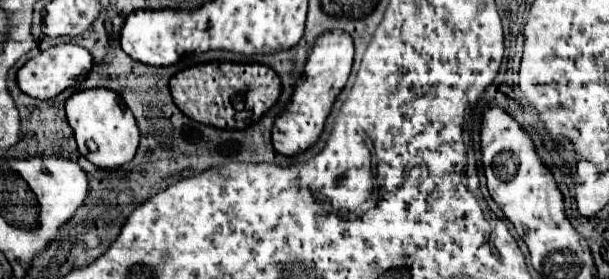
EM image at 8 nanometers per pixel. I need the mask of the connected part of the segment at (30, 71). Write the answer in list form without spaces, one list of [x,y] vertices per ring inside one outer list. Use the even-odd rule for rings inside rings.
[[[62,43],[62,45],[54,45],[46,51],[42,51],[34,59],[26,61],[26,65],[16,75],[16,83],[18,83],[20,91],[24,91],[30,97],[52,99],[58,93],[62,93],[66,87],[84,81],[84,77],[88,75],[90,69],[92,69],[92,57],[84,47],[74,45],[74,43]]]

